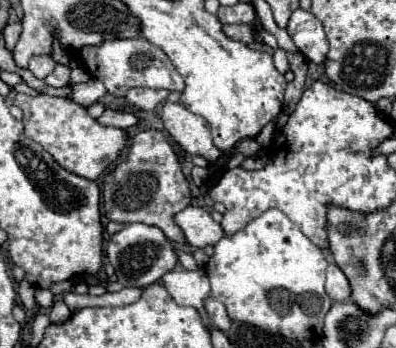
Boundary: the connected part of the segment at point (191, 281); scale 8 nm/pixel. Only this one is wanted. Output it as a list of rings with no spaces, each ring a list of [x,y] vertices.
[[[171,270],[163,276],[163,286],[179,306],[197,308],[205,324],[209,324],[205,316],[205,300],[211,296],[211,288],[209,278],[203,270]]]

